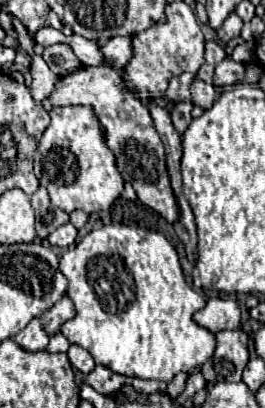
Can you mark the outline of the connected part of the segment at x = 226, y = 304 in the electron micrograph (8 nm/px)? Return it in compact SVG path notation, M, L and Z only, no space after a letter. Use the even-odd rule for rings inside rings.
M212 297L208 299L206 307L194 315L194 321L212 333L218 333L224 329L238 329L240 327L240 307L234 299Z

